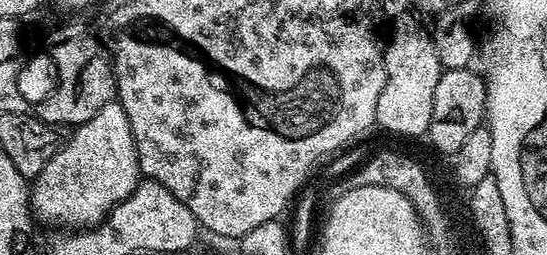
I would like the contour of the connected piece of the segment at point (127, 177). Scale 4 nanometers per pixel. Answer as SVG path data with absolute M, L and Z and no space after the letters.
M113 100L93 116L93 120L83 122L70 131L71 139L60 145L49 164L41 168L41 172L29 186L31 213L51 228L66 228L68 231L86 230L98 226L121 200L128 198L139 186L139 157L133 140L133 132L129 128L129 116L125 116L125 108L118 100Z

